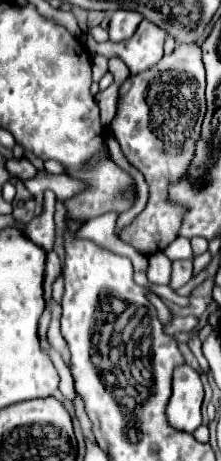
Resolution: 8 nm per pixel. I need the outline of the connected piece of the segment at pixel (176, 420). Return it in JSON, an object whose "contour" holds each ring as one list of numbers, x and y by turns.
{"contour":[[181,365,173,375,173,393,167,403,167,421,171,427,193,433,201,425,203,385,199,373,189,365]]}

